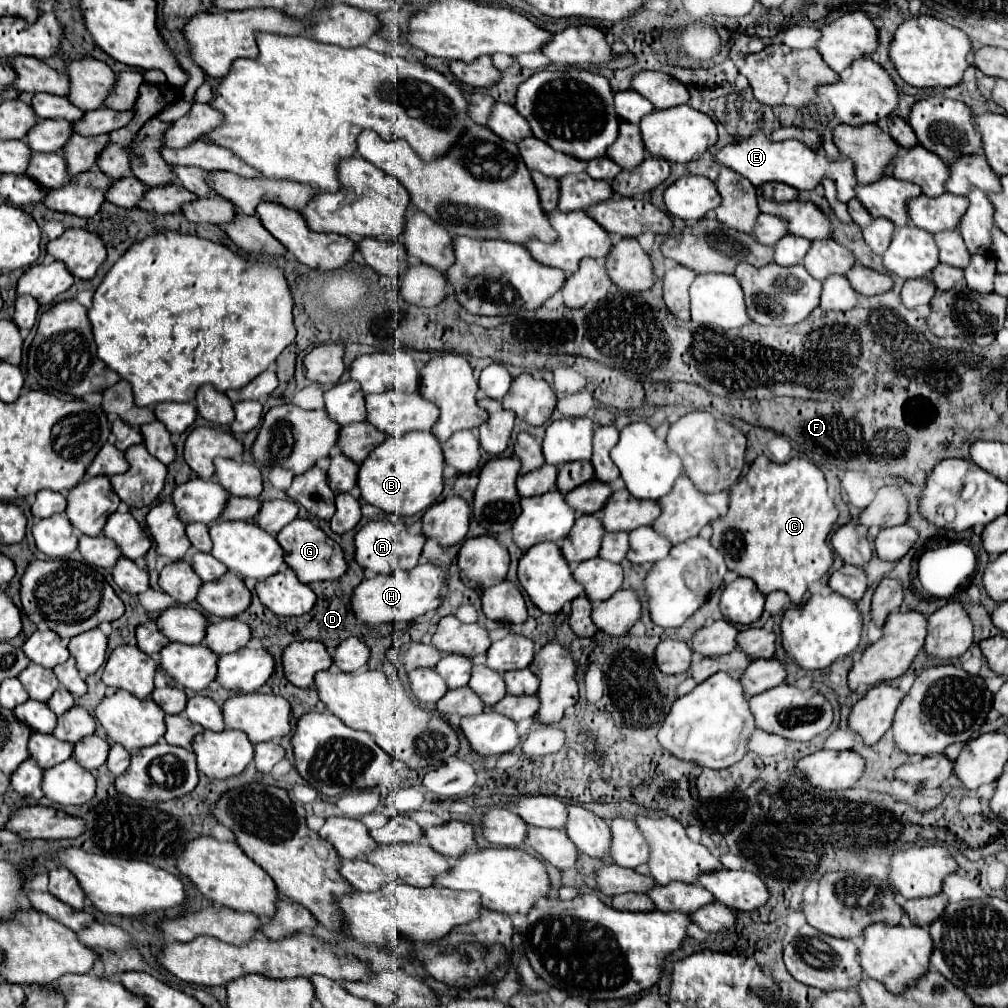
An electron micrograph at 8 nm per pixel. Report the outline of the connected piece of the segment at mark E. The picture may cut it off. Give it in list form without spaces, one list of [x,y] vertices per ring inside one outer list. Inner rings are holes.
[[[759,127],[757,131],[753,131],[749,137],[741,139],[741,141],[733,141],[729,145],[725,145],[723,149],[719,149],[715,153],[715,161],[723,167],[729,167],[731,171],[743,175],[745,179],[749,179],[755,187],[767,183],[767,181],[781,181],[781,183],[787,183],[795,189],[799,187],[807,187],[807,171],[817,171],[815,179],[821,181],[823,177],[829,177],[835,181],[837,185],[837,191],[839,191],[839,201],[847,203],[849,199],[855,197],[855,185],[857,185],[857,179],[853,175],[853,163],[849,159],[837,159],[837,161],[831,161],[819,151],[811,151],[807,149],[807,145],[799,143],[797,139],[787,139],[787,141],[771,141],[769,135],[765,133],[763,127]]]

